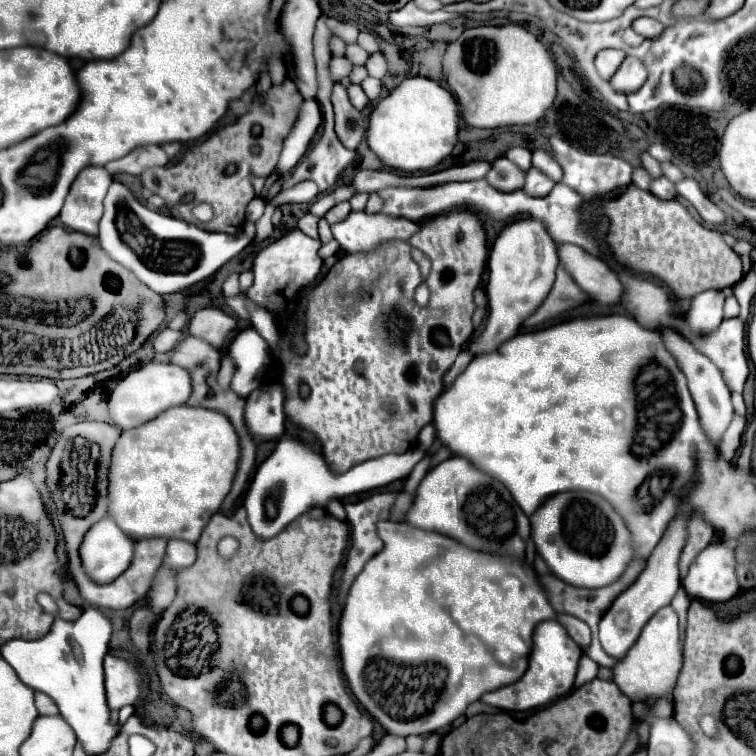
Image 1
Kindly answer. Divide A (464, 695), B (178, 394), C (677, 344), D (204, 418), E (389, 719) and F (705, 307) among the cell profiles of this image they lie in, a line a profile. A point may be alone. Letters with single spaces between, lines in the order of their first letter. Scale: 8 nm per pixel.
A E
B
C
D
F

